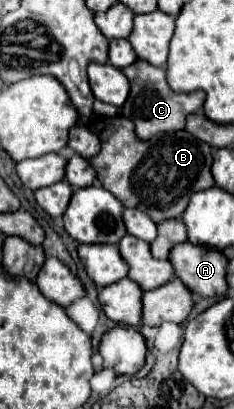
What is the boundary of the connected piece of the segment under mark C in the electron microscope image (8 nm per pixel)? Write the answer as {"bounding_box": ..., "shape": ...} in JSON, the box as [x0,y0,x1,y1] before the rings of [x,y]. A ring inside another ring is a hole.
{"bounding_box":[122,61,206,139],"shape":[[[136,61],[134,65],[128,65],[124,69],[128,81],[130,81],[130,97],[126,99],[122,107],[122,115],[130,117],[136,125],[136,133],[140,139],[150,139],[156,133],[166,131],[178,131],[186,125],[186,117],[190,113],[198,113],[204,105],[206,93],[204,91],[192,91],[192,93],[176,93],[170,89],[166,81],[166,69],[154,67],[146,61]]]}

